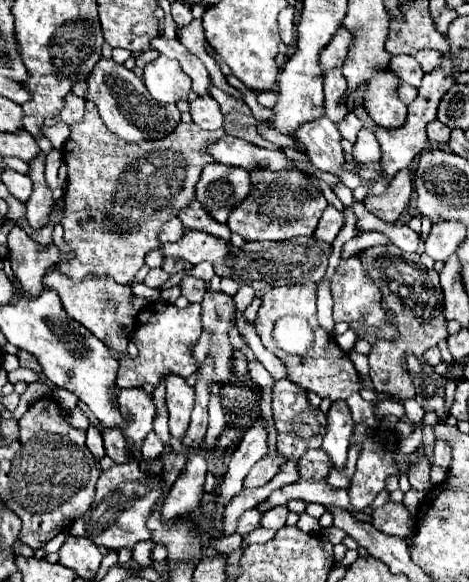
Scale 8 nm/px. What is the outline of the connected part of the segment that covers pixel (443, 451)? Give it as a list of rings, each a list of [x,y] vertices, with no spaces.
[[[436,441],[432,463],[438,465],[438,467],[442,467],[444,471],[448,469],[448,465],[450,465],[450,447],[446,447],[444,441]]]

